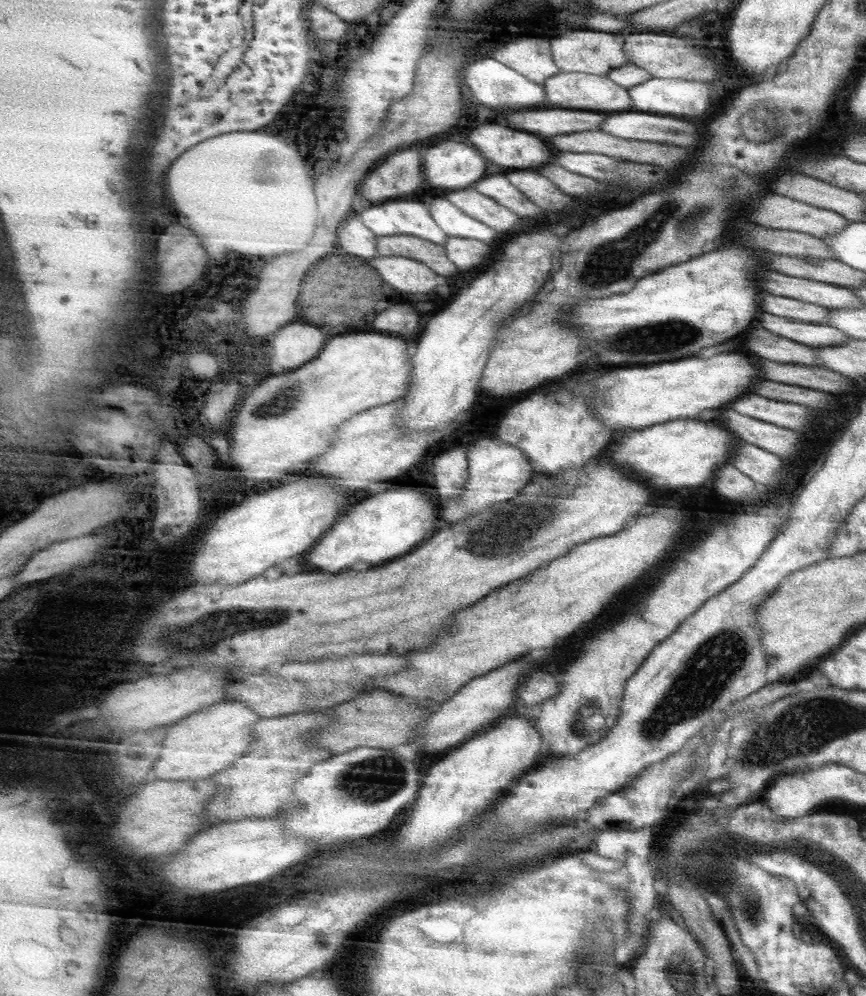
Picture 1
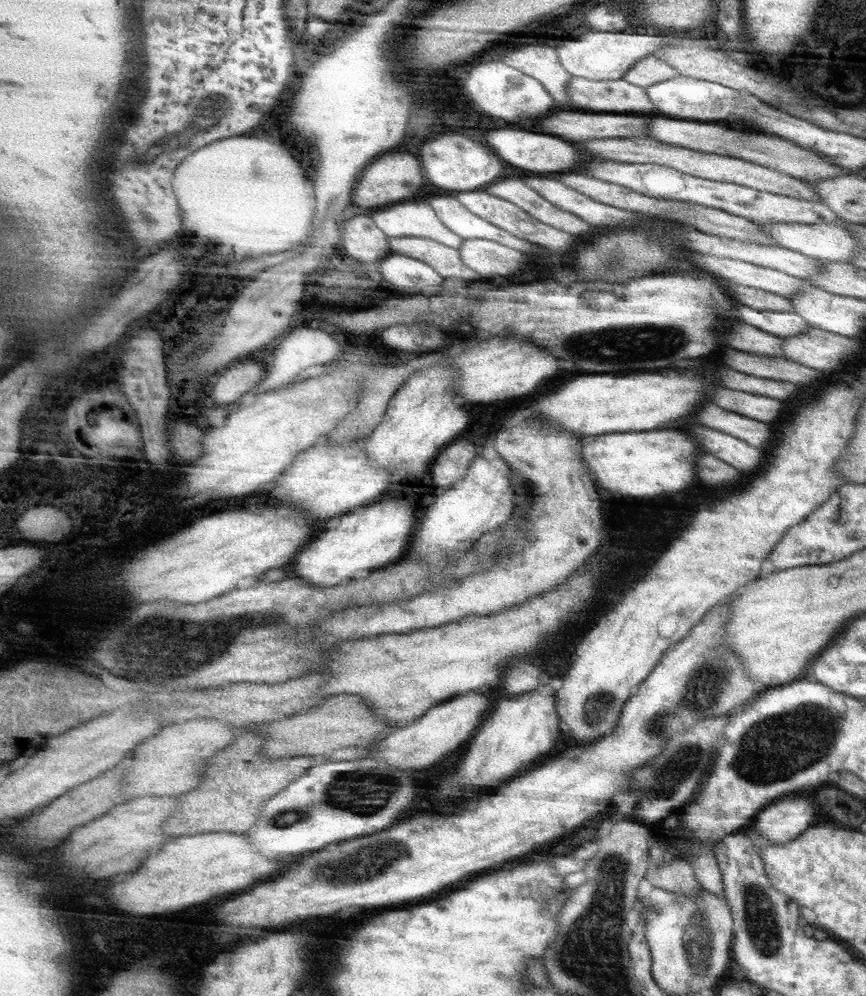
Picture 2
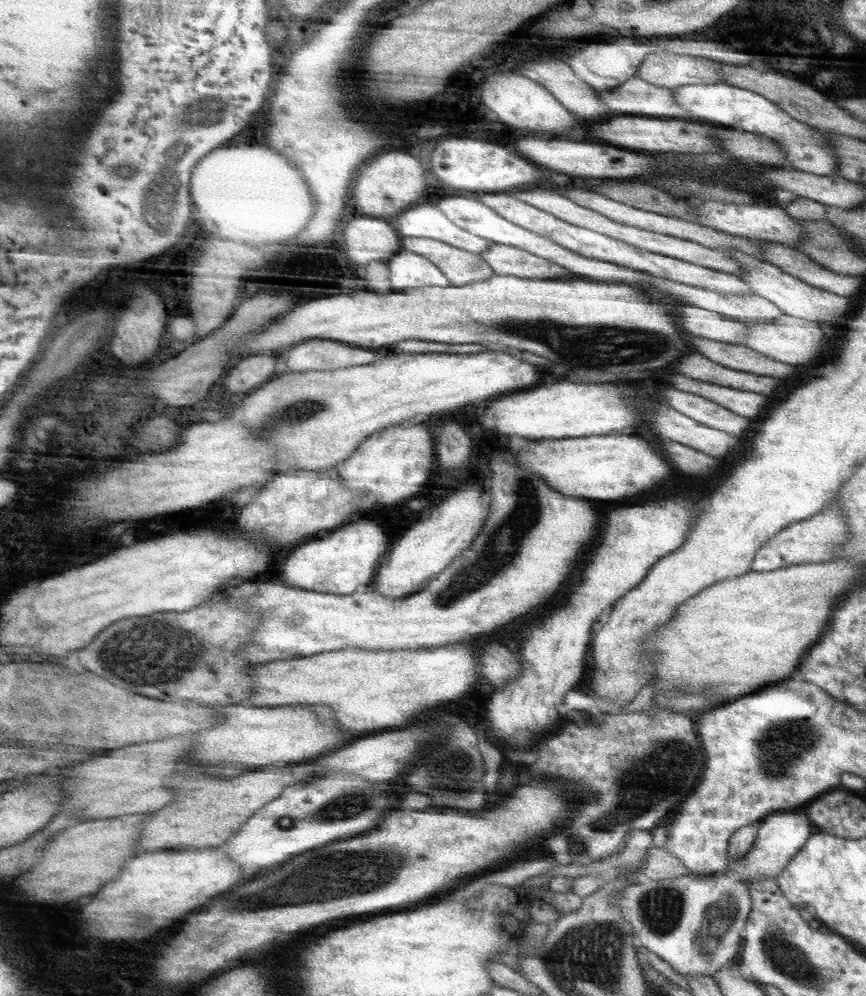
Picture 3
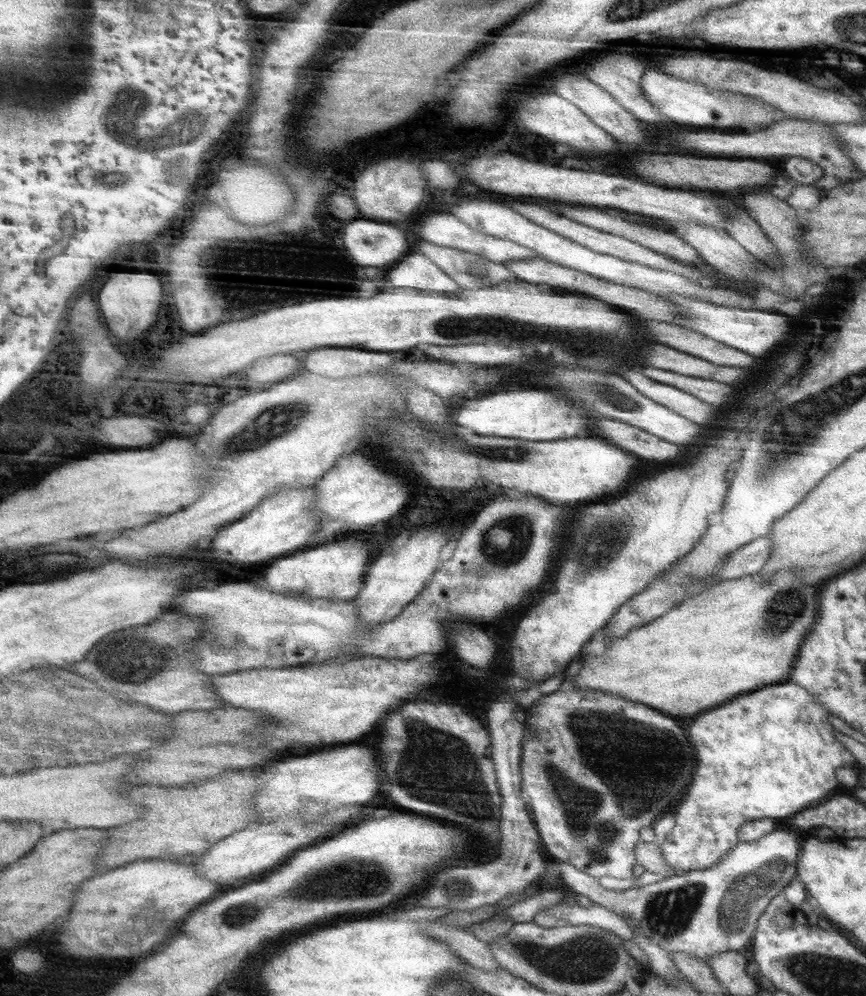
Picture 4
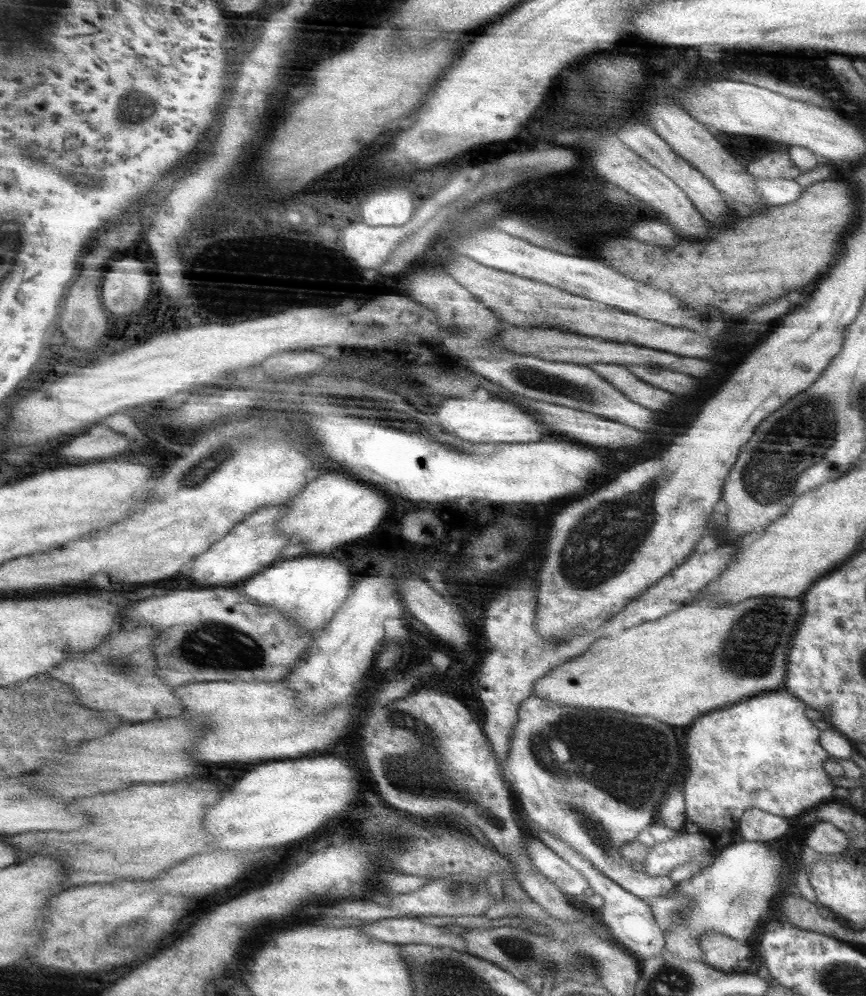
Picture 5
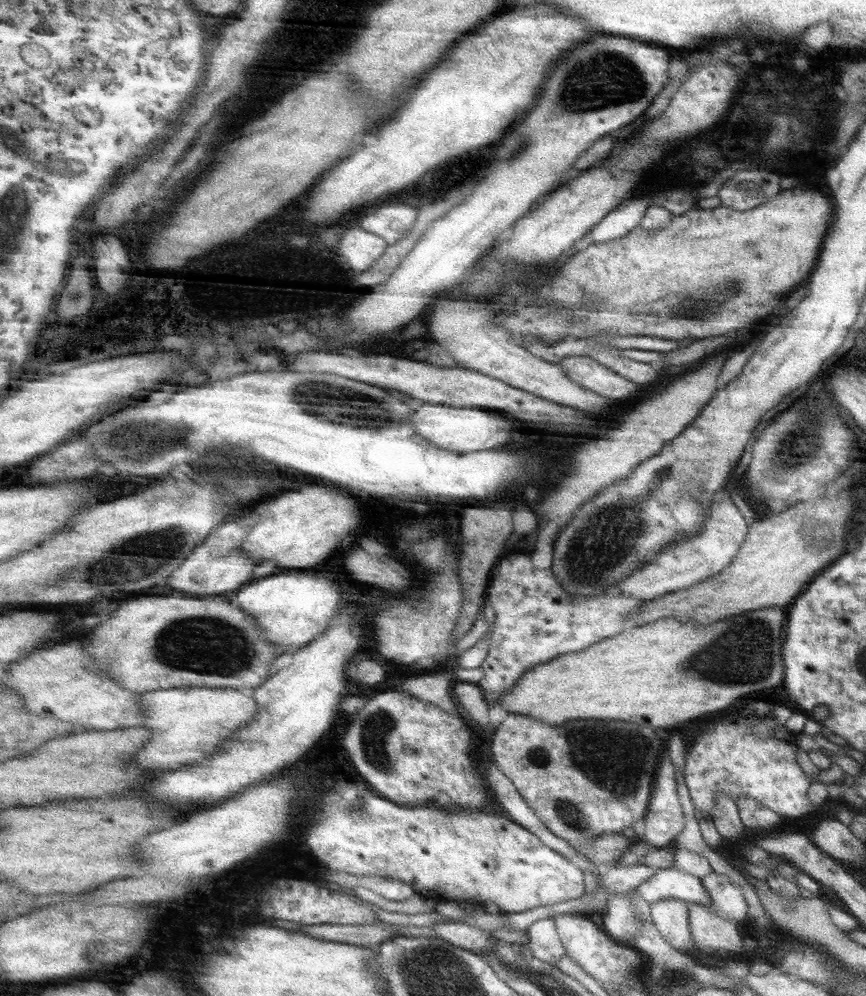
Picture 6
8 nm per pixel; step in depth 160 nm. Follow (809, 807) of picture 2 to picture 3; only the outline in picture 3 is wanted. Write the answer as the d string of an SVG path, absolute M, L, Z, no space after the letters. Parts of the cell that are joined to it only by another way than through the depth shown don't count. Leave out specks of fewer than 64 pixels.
M803 809L769 813L760 820L751 848L740 858L729 859L728 868L721 874L690 873L673 880L660 881L641 878L641 881L628 884L623 890L616 892L614 902L620 908L624 919L632 926L636 945L657 955L685 979L697 976L713 977L717 971L731 967L735 954L742 946L743 925L750 909L747 890L749 880L757 877L774 878L805 844L811 834L811 825L812 822Z

